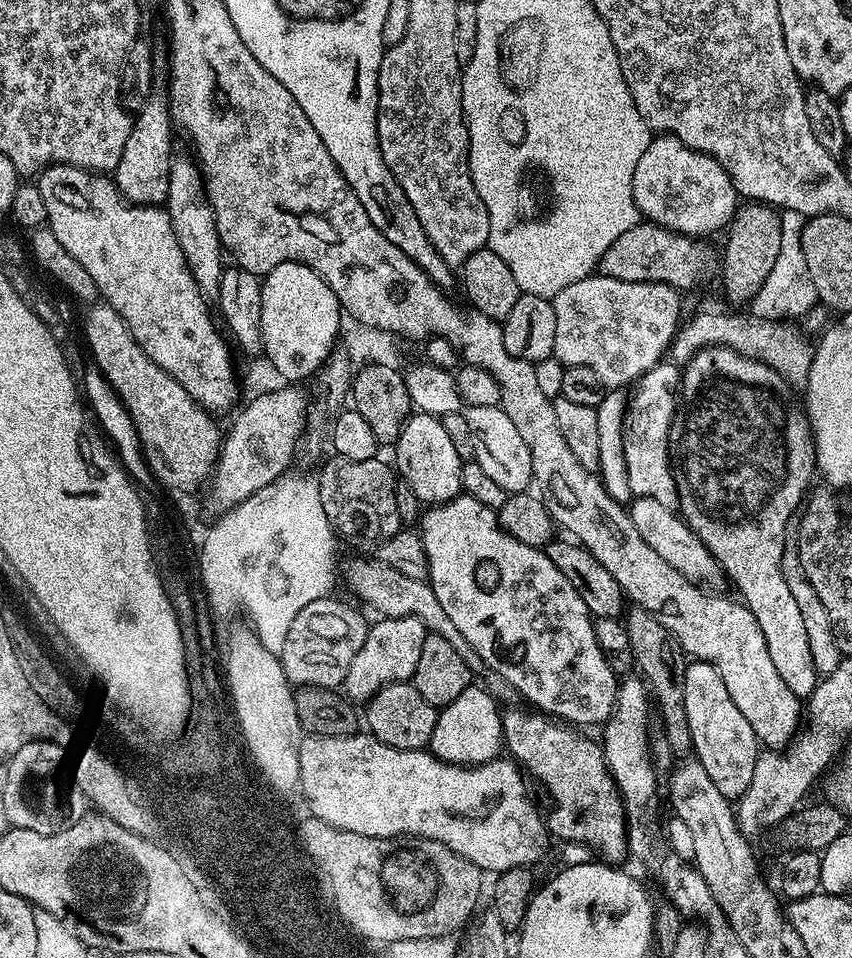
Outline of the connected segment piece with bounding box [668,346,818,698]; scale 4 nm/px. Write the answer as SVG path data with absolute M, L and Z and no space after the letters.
M727 346L701 347L692 353L692 357L688 359L682 368L676 416L672 420L672 425L668 427L668 451L676 467L674 475L676 478L679 515L684 523L688 525L690 531L708 547L710 554L714 554L714 558L720 563L721 573L727 579L729 576L736 583L737 590L741 592L739 595L742 597L742 602L751 610L754 618L758 618L758 626L762 626L762 634L766 638L770 658L773 660L778 674L782 674L782 682L786 682L786 686L790 686L790 690L794 690L796 696L806 698L817 686L818 673L814 666L814 658L810 655L810 638L806 638L806 626L802 623L802 610L798 610L798 602L794 602L794 594L790 594L790 590L786 586L786 578L780 569L786 547L784 535L788 532L788 523L792 520L792 511L796 507L797 511L805 503L806 493L813 483L813 481L811 482L812 475L815 477L818 472L812 427L808 421L808 413L802 407L797 393L793 391L788 381L780 373L762 362L752 360L749 356L742 356L739 352Z

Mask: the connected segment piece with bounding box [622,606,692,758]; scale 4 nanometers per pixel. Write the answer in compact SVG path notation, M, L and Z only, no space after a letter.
M629 607L622 621L626 634L629 635L635 667L650 689L658 711L659 723L661 720L665 724L662 735L667 738L673 757L687 757L692 752L692 735L690 726L686 722L686 690L684 689L684 671L688 669L689 661L678 646L678 642L670 634L670 630L666 630L666 626L662 626L662 622L658 622L658 618L654 618L654 614L650 614L646 609Z

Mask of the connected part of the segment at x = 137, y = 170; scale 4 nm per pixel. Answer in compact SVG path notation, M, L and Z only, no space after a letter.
M156 58L153 62L153 82L152 92L148 98L146 98L145 104L135 113L132 129L130 130L130 138L126 138L126 146L122 149L122 158L118 158L118 166L114 173L114 179L116 181L116 188L124 196L124 199L129 204L143 204L145 206L160 206L167 201L168 191L170 190L170 170L172 169L172 161L174 159L174 153L172 153L172 128L174 132L174 121L172 119L172 109L170 107L170 101L168 98L168 61L164 58Z

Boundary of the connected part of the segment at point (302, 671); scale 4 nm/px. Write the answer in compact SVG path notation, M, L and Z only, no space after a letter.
M327 596L310 602L310 606L298 610L298 618L290 625L290 634L286 634L286 643L278 655L293 686L339 689L350 670L350 662L354 662L354 654L366 642L369 621L364 621L358 609L336 599Z

